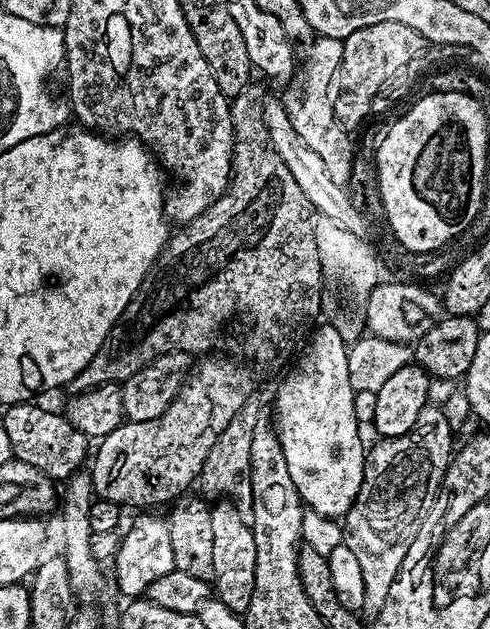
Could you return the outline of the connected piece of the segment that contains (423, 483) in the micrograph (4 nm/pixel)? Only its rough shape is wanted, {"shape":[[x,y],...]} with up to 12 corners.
{"shape":[[444,408],[365,455],[344,544],[385,604],[455,452]]}

